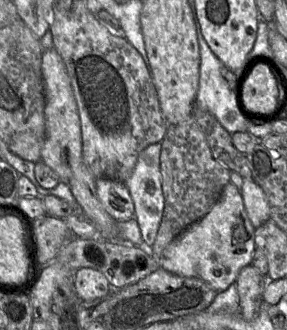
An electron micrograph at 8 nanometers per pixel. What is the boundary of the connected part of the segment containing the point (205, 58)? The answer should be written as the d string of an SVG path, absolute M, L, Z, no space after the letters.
M200 26L197 29L200 47L199 88L195 107L212 113L231 134L246 132L248 123L238 92L238 84L232 89L221 77L221 68L225 66L213 53L204 39Z

